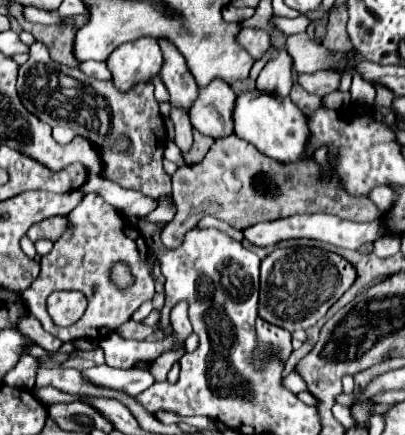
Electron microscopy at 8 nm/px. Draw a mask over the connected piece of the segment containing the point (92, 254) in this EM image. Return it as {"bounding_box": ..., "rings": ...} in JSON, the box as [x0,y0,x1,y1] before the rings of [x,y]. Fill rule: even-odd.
{"bounding_box":[21,174,157,342],"rings":[[[95,174],[87,176],[87,182],[81,186],[81,190],[95,192],[95,194],[85,194],[81,204],[73,212],[69,212],[67,232],[55,242],[53,250],[41,258],[41,268],[37,280],[34,280],[33,284],[21,294],[29,312],[41,322],[42,327],[63,342],[73,340],[73,338],[91,338],[91,340],[105,338],[105,334],[109,334],[117,326],[125,324],[131,318],[131,314],[137,310],[139,304],[153,298],[153,280],[145,266],[145,254],[147,254],[145,238],[137,230],[129,228],[125,224],[125,220],[121,218],[121,214],[141,218],[157,206],[155,200],[151,200],[149,196],[131,192],[131,190],[123,190],[115,182],[103,180]],[[97,232],[101,232],[101,236],[97,236]],[[139,248],[141,248],[141,256],[139,256]],[[115,260],[125,260],[131,266],[131,270],[135,274],[135,284],[131,290],[119,292],[117,288],[113,288],[109,284],[107,270],[109,270],[111,262],[115,262]],[[61,288],[81,290],[89,300],[89,306],[87,306],[85,314],[81,316],[81,320],[77,320],[77,324],[67,326],[67,328],[56,326],[45,310],[47,296]]]}

